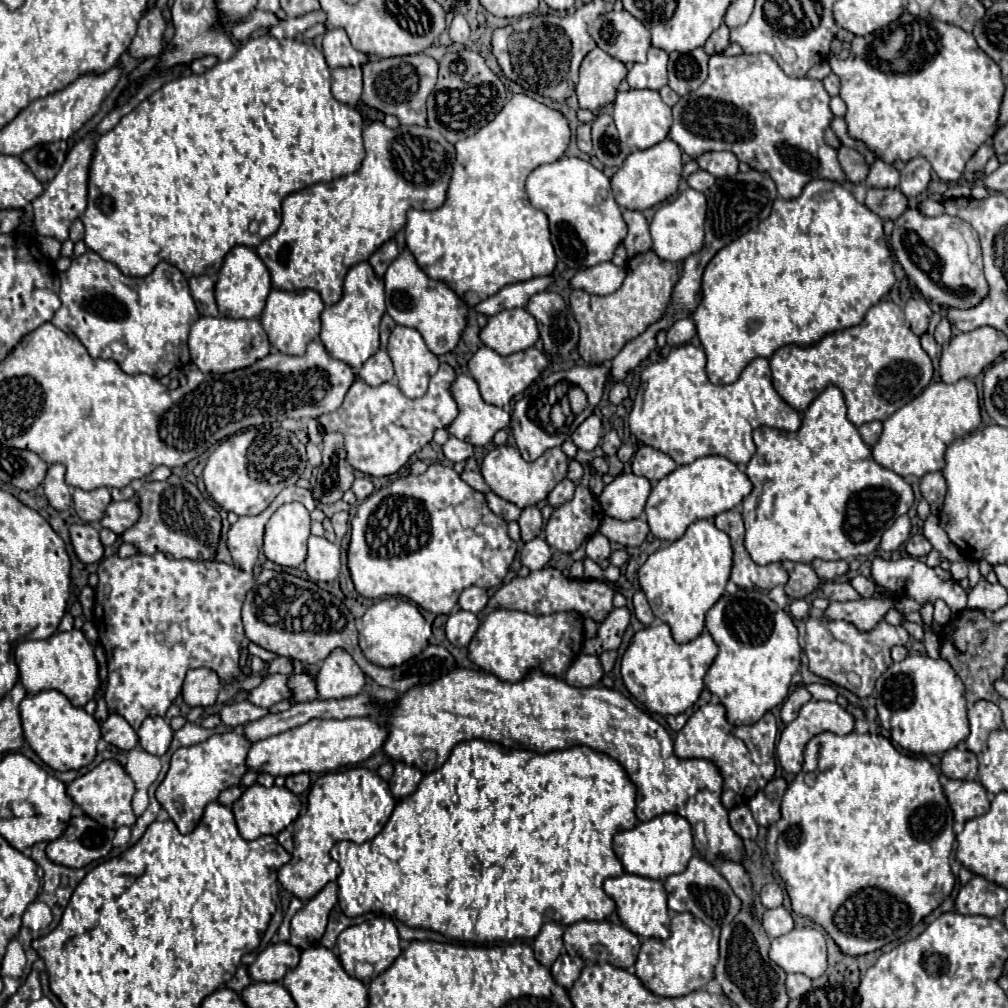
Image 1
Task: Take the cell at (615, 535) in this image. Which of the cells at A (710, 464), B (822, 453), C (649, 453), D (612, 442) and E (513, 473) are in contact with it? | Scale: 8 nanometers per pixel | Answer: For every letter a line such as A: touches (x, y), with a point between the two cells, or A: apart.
A: touches (647, 522)
B: apart
C: apart
D: apart
E: apart

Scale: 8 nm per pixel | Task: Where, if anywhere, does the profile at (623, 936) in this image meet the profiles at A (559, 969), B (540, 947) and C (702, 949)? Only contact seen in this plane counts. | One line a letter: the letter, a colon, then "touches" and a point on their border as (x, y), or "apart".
A: touches (575, 955)
B: touches (563, 938)
C: touches (637, 954)

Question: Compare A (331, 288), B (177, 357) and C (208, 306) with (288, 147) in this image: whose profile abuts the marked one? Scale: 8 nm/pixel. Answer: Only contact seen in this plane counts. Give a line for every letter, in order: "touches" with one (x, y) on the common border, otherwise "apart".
A: touches (316, 183)
B: touches (138, 276)
C: touches (200, 275)

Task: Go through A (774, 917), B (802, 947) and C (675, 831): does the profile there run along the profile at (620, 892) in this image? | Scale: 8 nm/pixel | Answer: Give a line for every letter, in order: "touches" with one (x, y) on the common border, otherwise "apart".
A: apart
B: apart
C: touches (644, 876)

